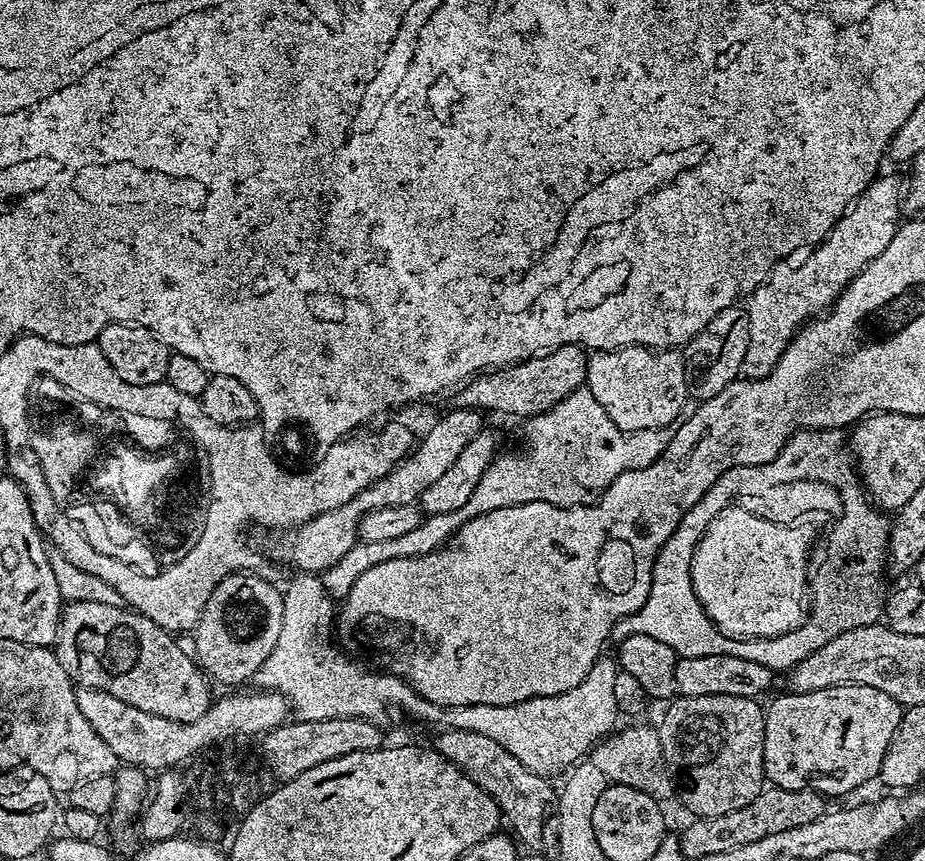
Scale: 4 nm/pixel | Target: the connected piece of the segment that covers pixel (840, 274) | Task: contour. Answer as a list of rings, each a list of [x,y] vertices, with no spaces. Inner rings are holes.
[[[883,176],[873,180],[832,227],[828,237],[815,245],[797,268],[791,268],[788,262],[777,264],[767,280],[747,297],[750,346],[746,346],[746,358],[740,367],[743,379],[757,380],[769,376],[793,336],[809,320],[831,309],[844,287],[870,261],[878,258],[886,246],[890,246],[896,229],[902,223],[902,184],[892,176]]]

